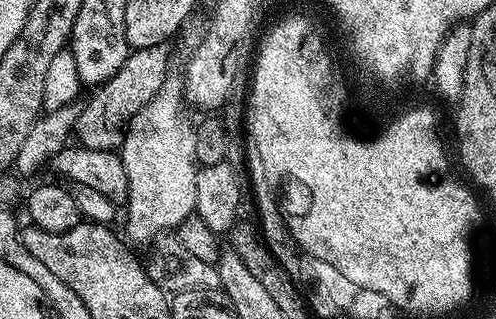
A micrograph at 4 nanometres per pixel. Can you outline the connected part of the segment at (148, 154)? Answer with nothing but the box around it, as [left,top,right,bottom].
[121,77,196,244]

